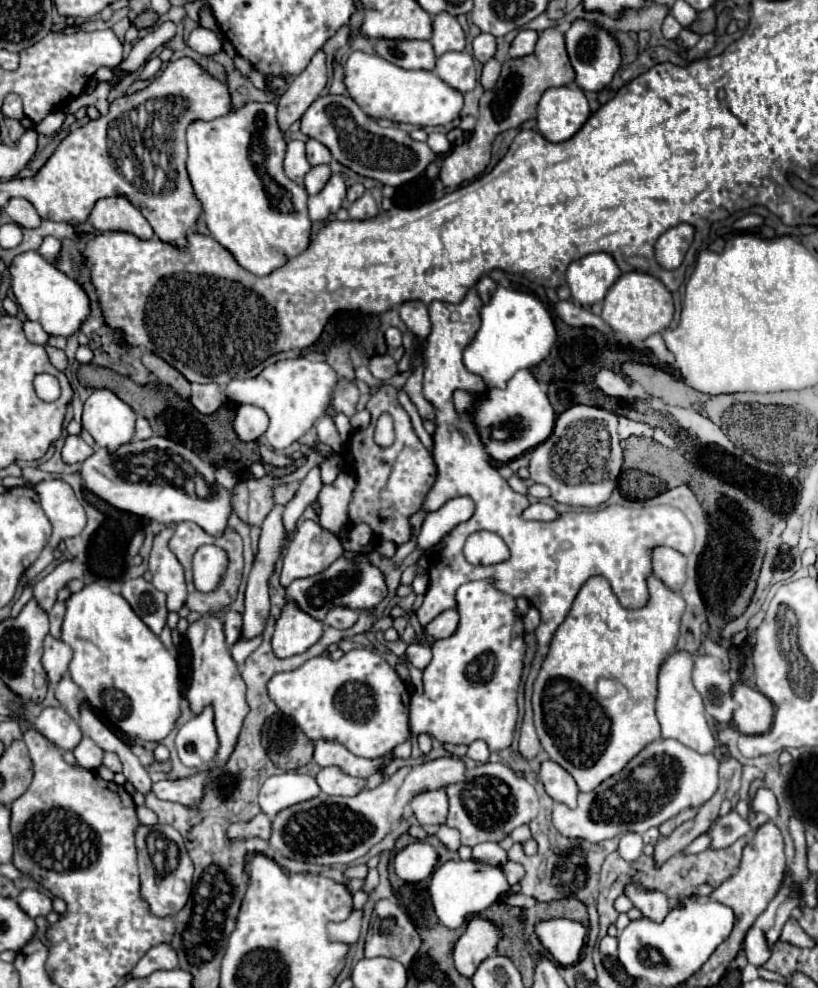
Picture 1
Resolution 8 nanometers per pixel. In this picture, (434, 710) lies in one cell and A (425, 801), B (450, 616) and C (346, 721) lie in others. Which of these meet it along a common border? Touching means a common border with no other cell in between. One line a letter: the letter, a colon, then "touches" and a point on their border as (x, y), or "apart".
A: apart
B: touches (455, 630)
C: touches (408, 718)

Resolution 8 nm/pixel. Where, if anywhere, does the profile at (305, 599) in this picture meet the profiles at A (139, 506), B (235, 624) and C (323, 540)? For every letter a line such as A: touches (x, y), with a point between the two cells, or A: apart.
A: apart
B: apart
C: touches (317, 574)

